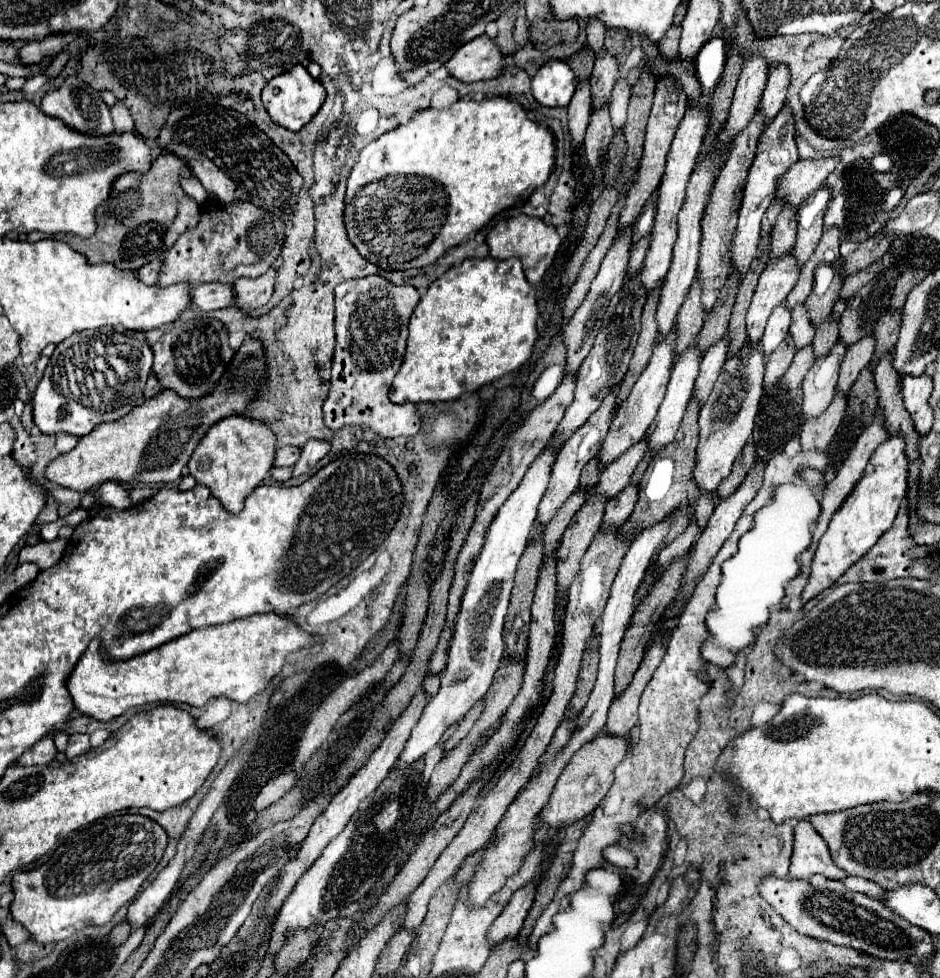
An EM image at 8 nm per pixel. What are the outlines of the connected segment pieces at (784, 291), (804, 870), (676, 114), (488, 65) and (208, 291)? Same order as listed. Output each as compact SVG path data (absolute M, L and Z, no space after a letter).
M792 252L780 258L772 258L766 264L764 272L758 278L758 286L746 314L746 328L752 342L760 340L774 304L780 304L782 300L786 300L798 276L800 276L800 266Z
M800 820L794 828L794 850L792 850L792 860L790 860L790 878L810 878L812 874L822 874L832 880L840 880L842 876L846 876L846 872L836 868L836 864L832 862L832 858L828 854L828 846L822 840L822 836L812 828L812 824L808 820Z
M664 74L664 76L658 78L654 94L656 96L654 96L654 106L652 106L652 112L650 112L648 128L646 128L646 140L644 140L644 154L642 154L642 160L640 160L640 172L638 172L638 178L636 178L634 186L628 192L626 206L620 212L620 226L636 222L636 218L640 216L640 210L642 210L644 202L648 200L648 196L652 194L652 190L658 186L658 182L660 182L660 178L664 174L666 156L670 152L670 144L674 140L674 132L676 132L676 128L678 128L678 124L680 124L680 120L682 120L682 116L686 112L686 106L688 106L688 98L686 98L684 88L670 74Z
M486 34L466 42L446 62L450 74L462 82L496 78L504 70L504 54L500 46Z
M208 282L200 284L192 292L192 302L200 306L202 310L218 310L232 306L236 302L234 286L232 284L220 284L220 282Z

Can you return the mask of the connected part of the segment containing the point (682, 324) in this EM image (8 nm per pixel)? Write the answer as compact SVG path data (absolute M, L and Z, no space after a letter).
M696 278L692 282L692 288L686 294L686 300L678 312L678 342L676 342L676 352L680 352L690 340L694 340L702 328L704 322L704 310L702 310L702 288L700 280Z

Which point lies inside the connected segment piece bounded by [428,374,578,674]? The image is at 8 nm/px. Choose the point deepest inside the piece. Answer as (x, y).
(530, 439)

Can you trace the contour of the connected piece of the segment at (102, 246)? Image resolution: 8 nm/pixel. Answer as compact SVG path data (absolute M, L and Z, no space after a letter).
M172 152L160 154L150 172L126 174L114 182L108 206L98 208L98 230L94 236L90 236L90 240L64 232L54 234L52 238L64 240L72 250L84 254L90 264L112 262L122 270L138 270L144 264L158 260L184 232L198 226L200 206L184 192L180 184L180 180L190 174L190 164L184 158L174 156Z

